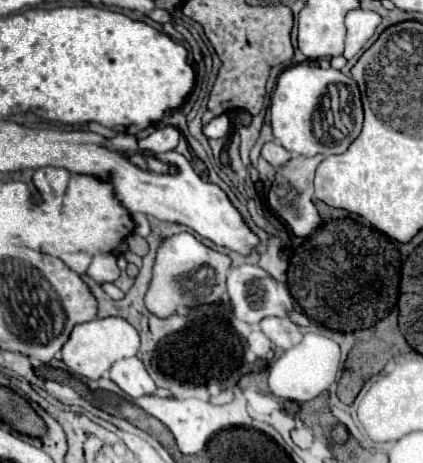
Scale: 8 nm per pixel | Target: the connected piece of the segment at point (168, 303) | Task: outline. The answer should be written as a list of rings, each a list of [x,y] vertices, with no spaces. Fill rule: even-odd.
[[[179,233],[165,239],[157,251],[151,287],[145,295],[145,307],[157,317],[169,317],[179,307],[189,309],[217,301],[225,293],[225,275],[231,259],[199,243],[191,233]]]

